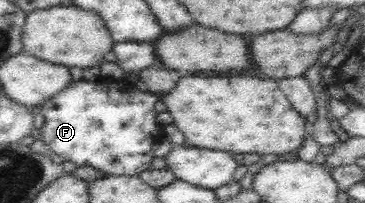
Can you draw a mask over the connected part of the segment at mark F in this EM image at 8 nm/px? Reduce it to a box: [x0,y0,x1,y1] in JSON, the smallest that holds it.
[41,79,163,175]

